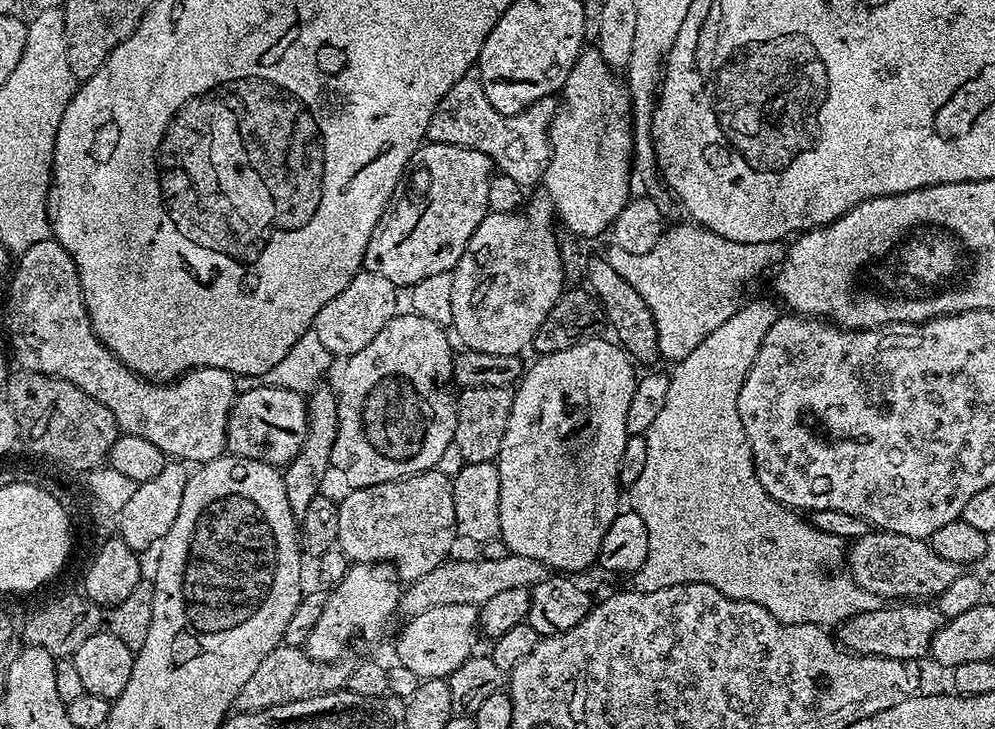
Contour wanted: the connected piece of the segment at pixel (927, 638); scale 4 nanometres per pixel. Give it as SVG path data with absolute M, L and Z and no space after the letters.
M896 602L891 606L881 606L874 609L872 612L863 612L858 614L854 618L845 620L843 624L839 625L838 628L838 640L839 643L843 644L845 648L850 652L857 652L860 656L881 656L882 658L894 658L895 660L914 660L917 662L923 661L923 656L927 657L929 655L932 639L934 634L938 634L938 630L944 625L946 617L939 612L931 603L928 602Z

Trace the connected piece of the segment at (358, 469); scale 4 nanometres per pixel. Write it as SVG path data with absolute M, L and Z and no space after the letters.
M408 310L406 314L397 314L392 317L382 330L378 330L378 335L368 343L363 350L358 350L358 354L347 357L343 361L344 373L340 376L340 388L336 392L336 405L338 406L338 434L334 438L334 450L330 461L331 467L336 468L344 475L344 480L348 483L349 489L365 488L366 486L378 486L382 482L400 480L404 476L413 476L419 472L431 472L437 467L441 455L446 446L456 438L456 396L452 385L452 358L454 348L448 345L448 336L443 327L435 324L428 318L420 317L415 312Z

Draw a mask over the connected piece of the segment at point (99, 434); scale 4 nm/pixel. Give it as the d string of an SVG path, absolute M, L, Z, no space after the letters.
M13 371L6 387L7 398L15 404L24 435L32 448L67 461L72 467L88 467L89 464L104 464L107 461L121 431L114 414L110 414L98 398L90 398L90 394L86 394L86 390L78 390L74 382L41 372Z

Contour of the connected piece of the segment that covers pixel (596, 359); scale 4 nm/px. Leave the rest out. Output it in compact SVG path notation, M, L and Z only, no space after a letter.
M597 338L587 340L578 346L570 346L570 350L558 350L558 354L546 354L536 358L533 364L527 365L522 379L515 385L514 406L510 410L510 422L506 422L506 434L502 438L502 453L510 454L532 476L545 476L548 480L509 480L502 479L501 490L498 492L498 518L500 519L499 539L506 542L509 553L522 558L534 558L534 562L542 562L550 570L555 570L560 574L577 574L583 568L595 565L600 559L602 550L602 538L606 535L606 530L610 530L610 522L622 511L620 504L620 467L622 466L622 454L626 450L626 442L629 434L626 428L626 414L629 409L630 400L634 395L635 386L638 379L637 369L634 361L619 343L611 339Z

